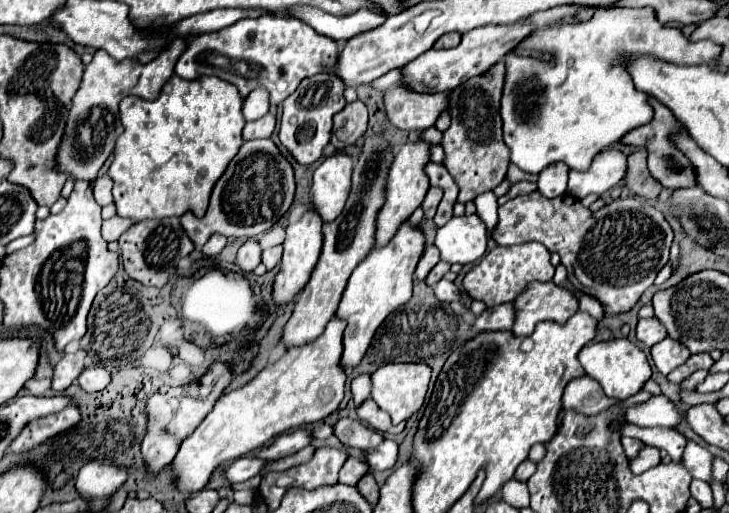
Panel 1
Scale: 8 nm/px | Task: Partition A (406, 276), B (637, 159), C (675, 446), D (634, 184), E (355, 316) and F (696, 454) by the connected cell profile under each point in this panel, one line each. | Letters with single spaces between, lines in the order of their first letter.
A E
B D
C
F

